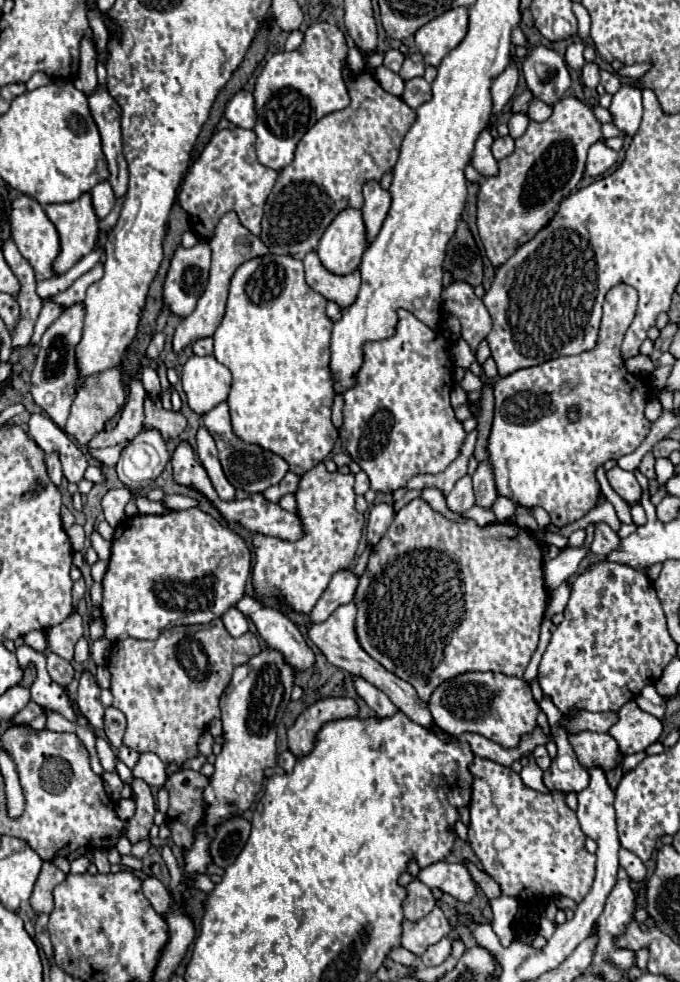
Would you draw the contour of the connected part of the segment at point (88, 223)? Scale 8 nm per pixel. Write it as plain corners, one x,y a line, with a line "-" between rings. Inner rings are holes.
85,192
73,202
47,204
45,212
61,238
57,270
67,272
79,258
89,254
99,238
99,218
93,210
91,194

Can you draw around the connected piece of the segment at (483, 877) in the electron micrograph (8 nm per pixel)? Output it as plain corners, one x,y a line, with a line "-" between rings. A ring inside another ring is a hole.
465,862
467,864
467,868
469,868
469,872
473,874
473,880
479,884
479,888
487,894
487,898
489,900
495,900
495,898
499,898
501,896
501,886
489,876
489,874
485,874
483,870
479,870
475,864
471,864
471,862

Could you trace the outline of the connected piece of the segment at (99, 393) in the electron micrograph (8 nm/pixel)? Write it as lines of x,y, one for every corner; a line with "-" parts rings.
121,366
107,370
105,374
101,374
101,378
89,378
89,386
85,386
85,390
79,390
73,400
71,414
65,424
65,432
71,438
75,438
77,444
87,446
89,440
93,440
99,432
105,430
105,424
121,410
125,400
127,400
127,386
123,382
123,368

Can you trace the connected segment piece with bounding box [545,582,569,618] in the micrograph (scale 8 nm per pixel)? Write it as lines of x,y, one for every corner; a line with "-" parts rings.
563,582
563,584
561,584
561,586
551,594
551,598
549,598
549,608
547,608
545,616
551,618
553,614
563,612
567,600
569,600
569,582

